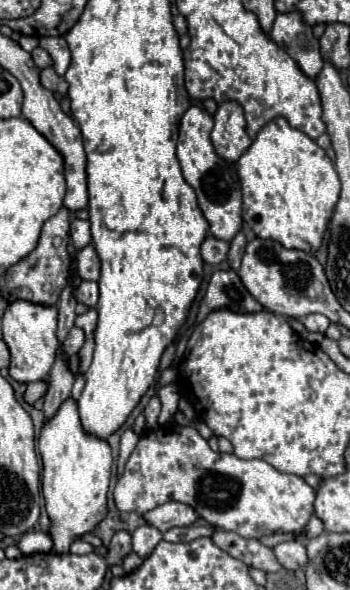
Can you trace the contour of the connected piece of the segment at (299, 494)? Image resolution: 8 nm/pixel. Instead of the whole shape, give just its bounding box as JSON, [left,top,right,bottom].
[113,422,315,538]

